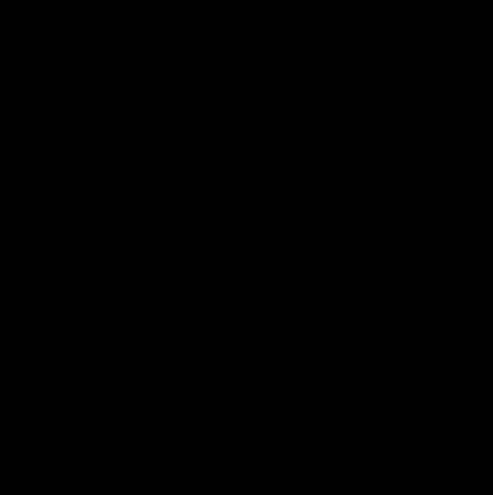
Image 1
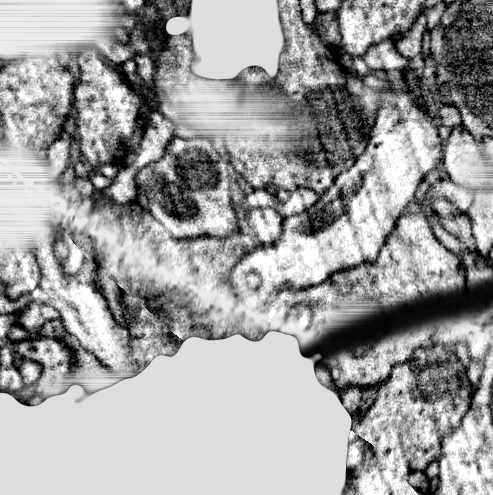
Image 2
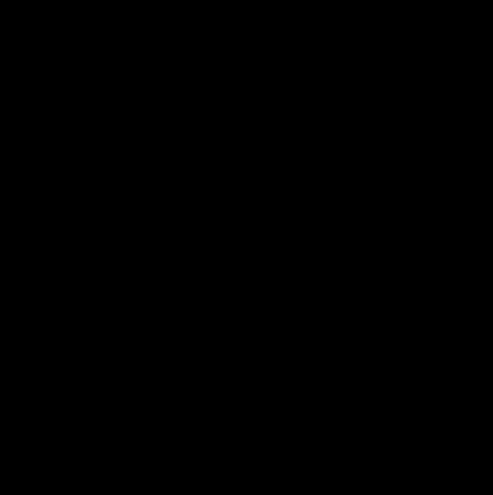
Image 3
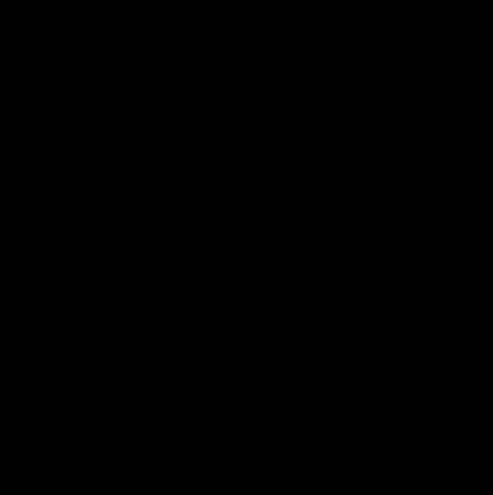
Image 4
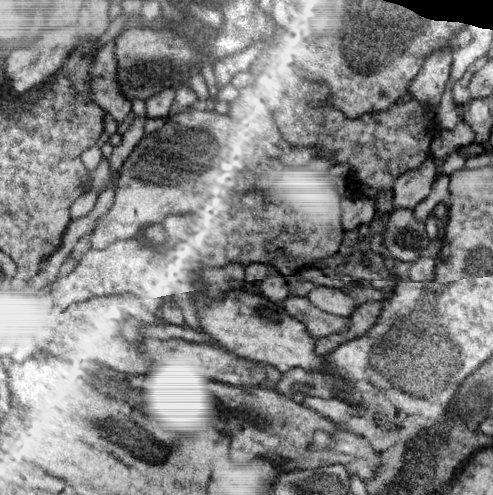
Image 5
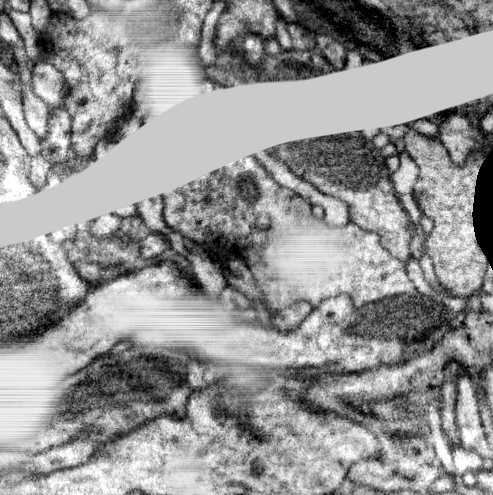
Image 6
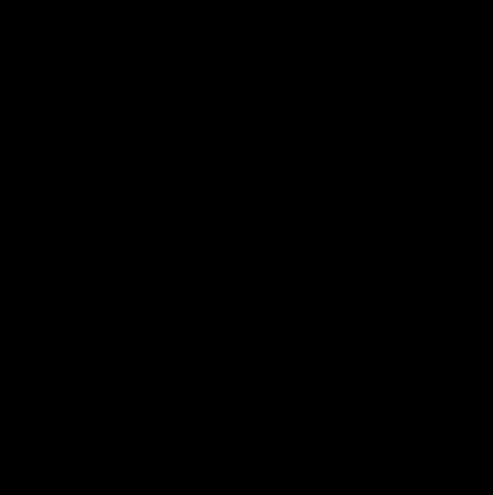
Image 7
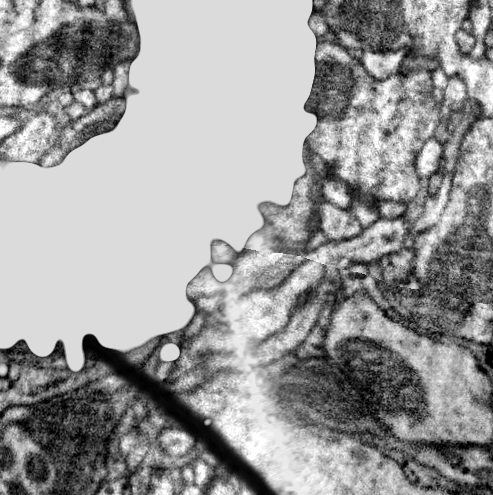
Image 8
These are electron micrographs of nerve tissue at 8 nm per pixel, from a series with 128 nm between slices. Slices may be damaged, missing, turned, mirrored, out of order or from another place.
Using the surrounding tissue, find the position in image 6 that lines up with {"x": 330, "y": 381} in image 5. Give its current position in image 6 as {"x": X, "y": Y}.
{"x": 99, "y": 329}

